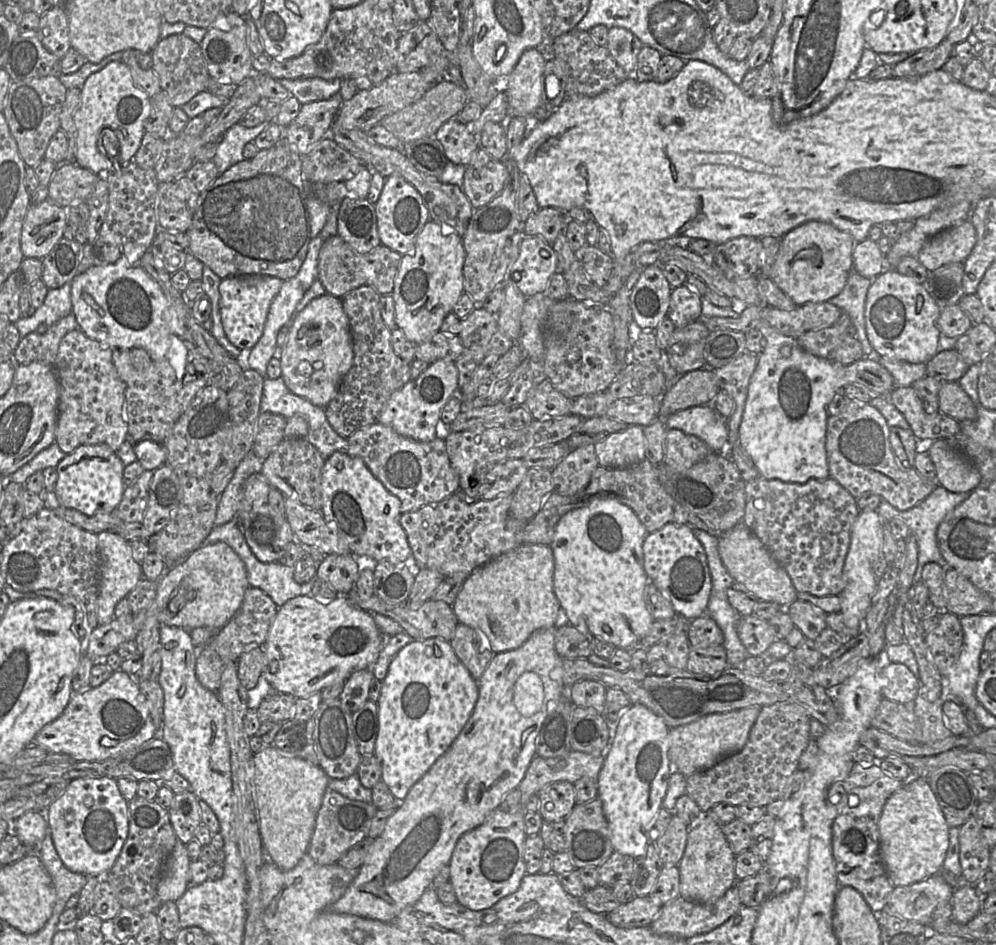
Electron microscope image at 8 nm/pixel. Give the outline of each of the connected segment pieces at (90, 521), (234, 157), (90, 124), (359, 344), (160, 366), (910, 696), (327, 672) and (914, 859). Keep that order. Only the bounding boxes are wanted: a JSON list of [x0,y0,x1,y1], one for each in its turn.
[[43,492,120,534],[212,120,273,174],[74,61,150,174],[325,286,411,439],[112,342,210,443],[882,662,919,702],[262,595,388,698],[879,776,949,887]]

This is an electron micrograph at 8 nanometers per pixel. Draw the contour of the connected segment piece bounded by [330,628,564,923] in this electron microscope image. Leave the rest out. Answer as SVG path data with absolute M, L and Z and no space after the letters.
M555 628L541 629L534 632L528 640L519 648L494 654L490 663L478 683L478 699L474 710L450 748L436 761L428 772L410 789L402 805L388 820L383 833L375 839L362 866L351 884L340 899L330 906L330 910L340 913L374 919L381 922L392 922L407 907L419 900L424 891L432 886L432 882L439 870L449 865L450 859L459 838L466 832L481 825L490 812L500 805L503 798L510 791L518 788L524 778L526 771L536 756L536 739L541 726L548 714L548 709L558 702L563 695L563 658L555 650Z

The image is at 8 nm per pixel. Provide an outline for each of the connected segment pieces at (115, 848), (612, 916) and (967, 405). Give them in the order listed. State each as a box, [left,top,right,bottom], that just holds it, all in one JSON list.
[[44,777,129,877],[606,896,661,928],[938,382,977,422]]

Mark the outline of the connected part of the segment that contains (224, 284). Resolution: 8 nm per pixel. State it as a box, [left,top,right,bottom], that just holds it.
[219,275,283,353]

